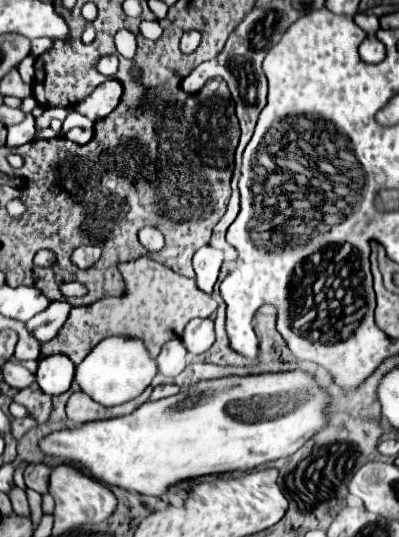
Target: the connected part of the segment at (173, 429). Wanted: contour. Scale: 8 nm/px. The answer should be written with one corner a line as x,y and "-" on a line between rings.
280,372
258,376
228,376
218,380
196,382
194,386
180,390
176,396
162,400
148,400
132,414
84,422
74,428
58,430
44,436
38,446
44,454
70,460
86,468
98,482
118,486
130,492
162,496
168,486
198,478
206,474
252,470
266,462
294,454
314,432
326,424
326,392
306,372

